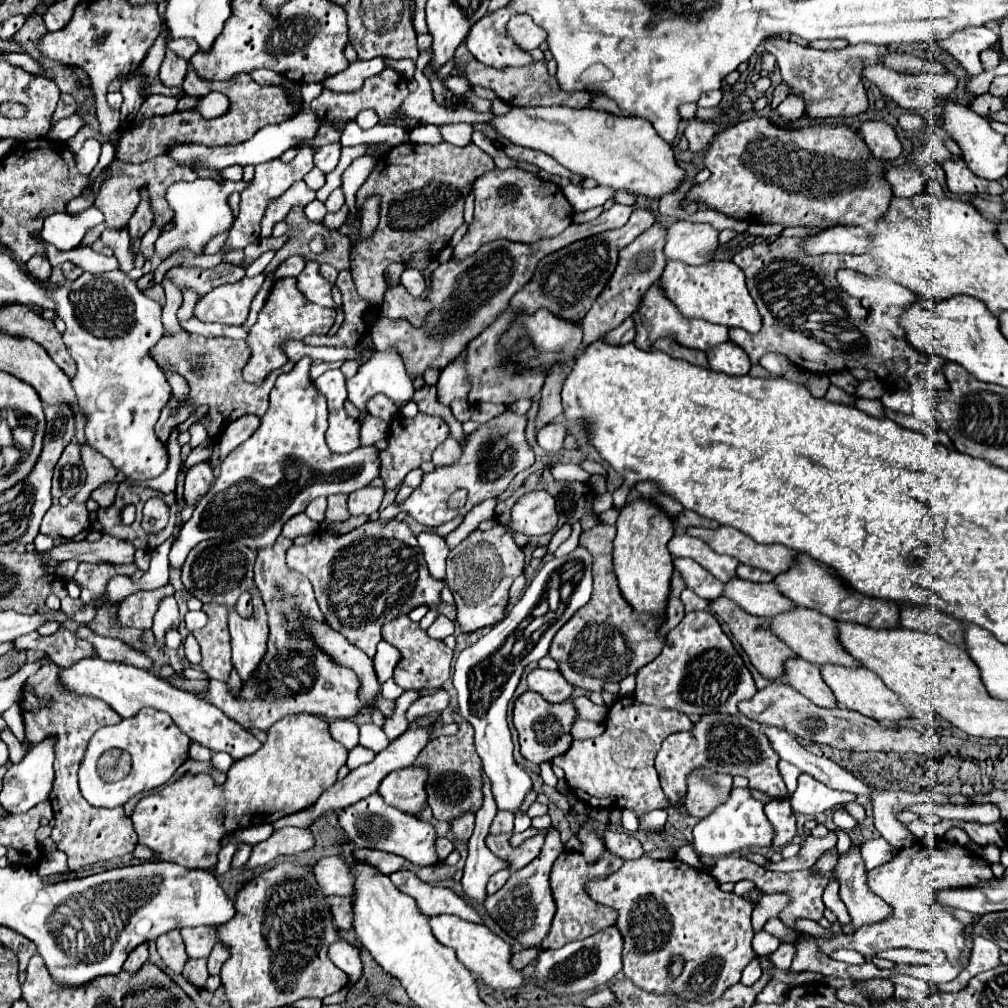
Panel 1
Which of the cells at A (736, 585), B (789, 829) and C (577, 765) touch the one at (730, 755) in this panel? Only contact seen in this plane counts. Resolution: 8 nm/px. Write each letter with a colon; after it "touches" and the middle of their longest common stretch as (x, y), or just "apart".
A: apart
B: touches (780, 798)
C: touches (655, 757)

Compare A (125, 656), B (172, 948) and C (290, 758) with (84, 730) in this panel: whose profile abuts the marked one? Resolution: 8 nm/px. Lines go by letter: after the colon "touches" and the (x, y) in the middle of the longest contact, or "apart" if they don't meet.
A: apart
B: apart
C: touches (134, 829)

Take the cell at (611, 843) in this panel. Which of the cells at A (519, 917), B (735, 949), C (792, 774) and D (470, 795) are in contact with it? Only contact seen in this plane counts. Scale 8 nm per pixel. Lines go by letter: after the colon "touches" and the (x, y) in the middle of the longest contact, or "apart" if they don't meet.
A: apart
B: touches (636, 858)
C: apart
D: apart

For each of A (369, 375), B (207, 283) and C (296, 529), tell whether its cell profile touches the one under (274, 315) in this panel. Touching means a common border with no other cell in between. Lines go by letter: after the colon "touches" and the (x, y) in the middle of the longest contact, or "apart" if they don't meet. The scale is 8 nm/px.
A: apart
B: apart
C: apart

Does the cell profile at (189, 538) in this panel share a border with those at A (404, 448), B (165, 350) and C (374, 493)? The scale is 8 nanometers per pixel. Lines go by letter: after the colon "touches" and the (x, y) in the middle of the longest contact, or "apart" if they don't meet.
A: touches (377, 463)
B: touches (274, 386)
C: touches (358, 490)

